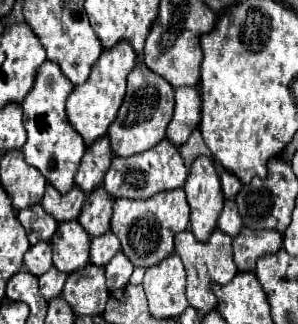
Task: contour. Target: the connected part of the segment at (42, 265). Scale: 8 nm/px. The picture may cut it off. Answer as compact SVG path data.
M42 241L42 243L32 245L28 249L28 253L24 255L24 265L26 265L28 273L32 273L36 277L46 273L52 267L52 249L50 249L50 243Z

